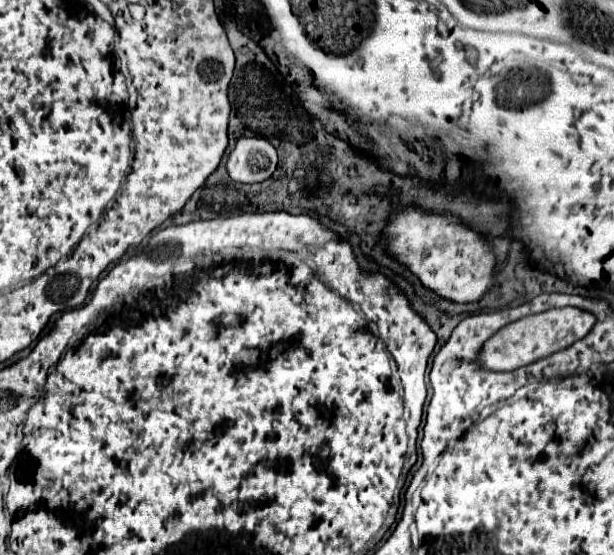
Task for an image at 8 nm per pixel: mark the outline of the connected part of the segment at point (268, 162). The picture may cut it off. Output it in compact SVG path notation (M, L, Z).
M241 137L227 159L227 173L239 183L261 183L277 169L275 147L259 137Z

